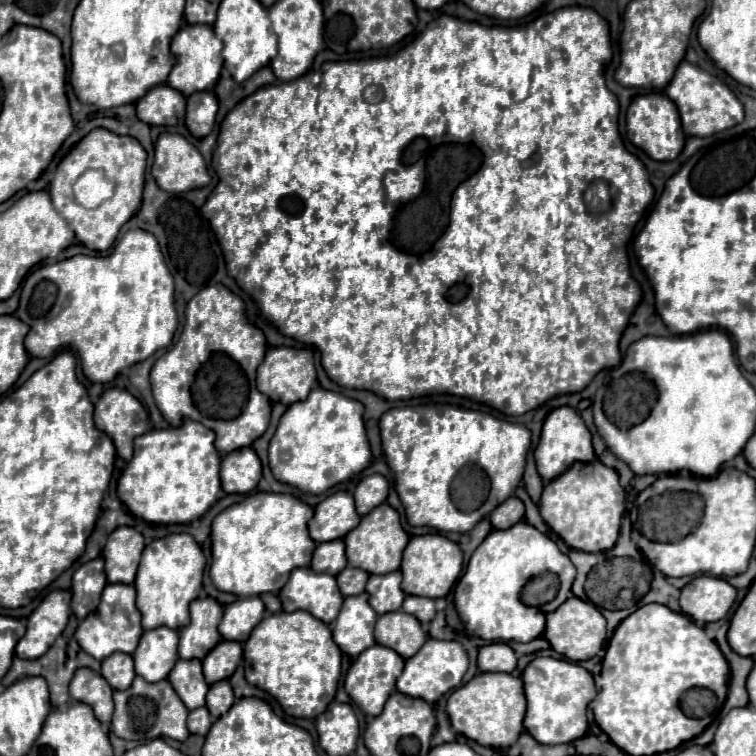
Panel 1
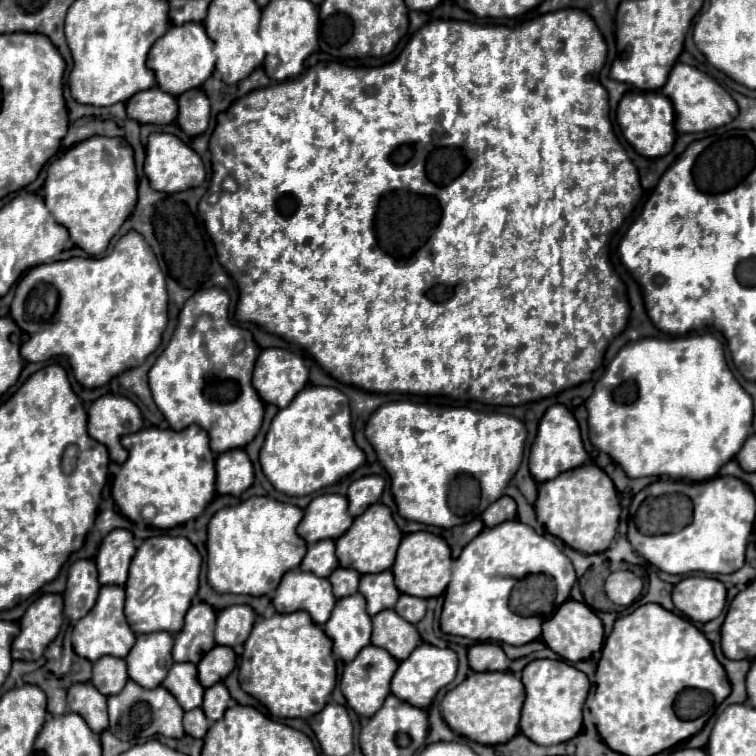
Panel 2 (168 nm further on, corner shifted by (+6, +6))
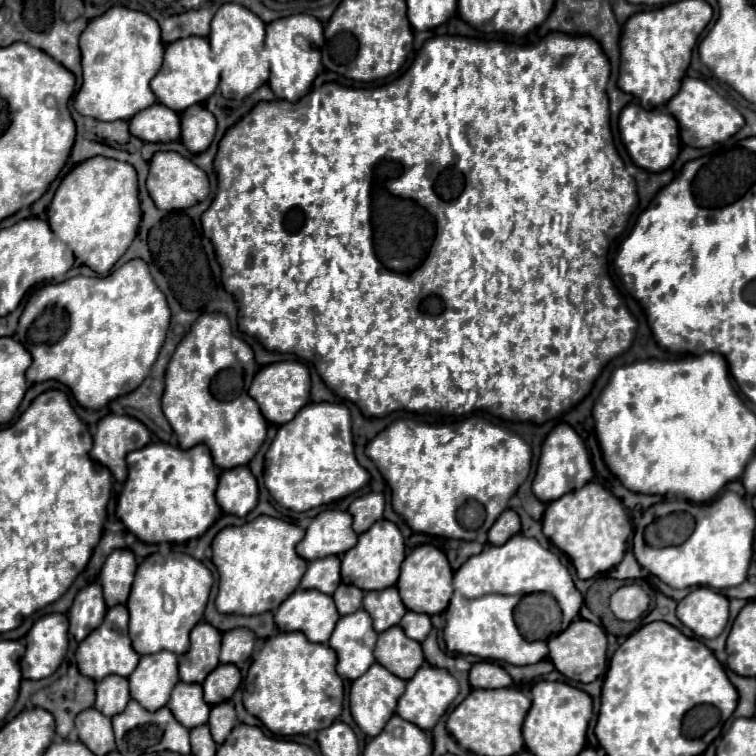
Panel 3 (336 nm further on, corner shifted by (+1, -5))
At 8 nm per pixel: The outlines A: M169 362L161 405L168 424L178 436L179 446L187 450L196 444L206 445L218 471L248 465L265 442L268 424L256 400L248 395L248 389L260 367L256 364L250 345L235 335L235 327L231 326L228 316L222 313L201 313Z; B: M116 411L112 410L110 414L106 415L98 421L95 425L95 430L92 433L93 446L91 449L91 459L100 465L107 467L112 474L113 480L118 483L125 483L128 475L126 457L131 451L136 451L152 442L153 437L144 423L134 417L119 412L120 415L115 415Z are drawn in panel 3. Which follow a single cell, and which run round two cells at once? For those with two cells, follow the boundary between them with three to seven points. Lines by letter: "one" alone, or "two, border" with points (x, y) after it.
A: one
B: one

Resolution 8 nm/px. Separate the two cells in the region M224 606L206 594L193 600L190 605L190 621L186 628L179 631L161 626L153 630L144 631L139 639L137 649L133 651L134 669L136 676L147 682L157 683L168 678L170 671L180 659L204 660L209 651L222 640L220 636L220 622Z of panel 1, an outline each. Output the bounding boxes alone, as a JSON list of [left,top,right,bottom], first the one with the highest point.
[[178,594,224,660],[133,626,178,683]]

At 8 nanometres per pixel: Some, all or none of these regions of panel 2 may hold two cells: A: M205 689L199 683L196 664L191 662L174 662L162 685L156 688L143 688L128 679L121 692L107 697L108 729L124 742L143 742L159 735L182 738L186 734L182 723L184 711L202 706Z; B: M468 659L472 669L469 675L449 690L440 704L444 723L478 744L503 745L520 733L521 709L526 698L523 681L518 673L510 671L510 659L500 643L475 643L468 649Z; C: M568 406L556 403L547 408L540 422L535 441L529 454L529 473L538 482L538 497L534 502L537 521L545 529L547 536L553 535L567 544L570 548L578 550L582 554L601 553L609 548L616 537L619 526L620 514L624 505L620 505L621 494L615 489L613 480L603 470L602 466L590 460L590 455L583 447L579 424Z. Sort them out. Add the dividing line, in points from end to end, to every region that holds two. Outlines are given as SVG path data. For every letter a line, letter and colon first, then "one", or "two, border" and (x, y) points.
A: two, border (162, 684), (177, 700), (183, 711)
B: two, border (471, 670), (490, 671), (509, 671)
C: two, border (589, 460), (581, 466), (563, 471), (538, 485)

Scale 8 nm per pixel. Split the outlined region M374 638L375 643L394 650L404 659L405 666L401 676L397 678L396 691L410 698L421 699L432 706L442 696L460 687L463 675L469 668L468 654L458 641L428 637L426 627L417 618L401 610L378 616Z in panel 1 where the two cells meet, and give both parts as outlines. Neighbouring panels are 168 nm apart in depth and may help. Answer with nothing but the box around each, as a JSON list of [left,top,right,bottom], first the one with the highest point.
[[374,610,428,659],[396,637,469,706]]

